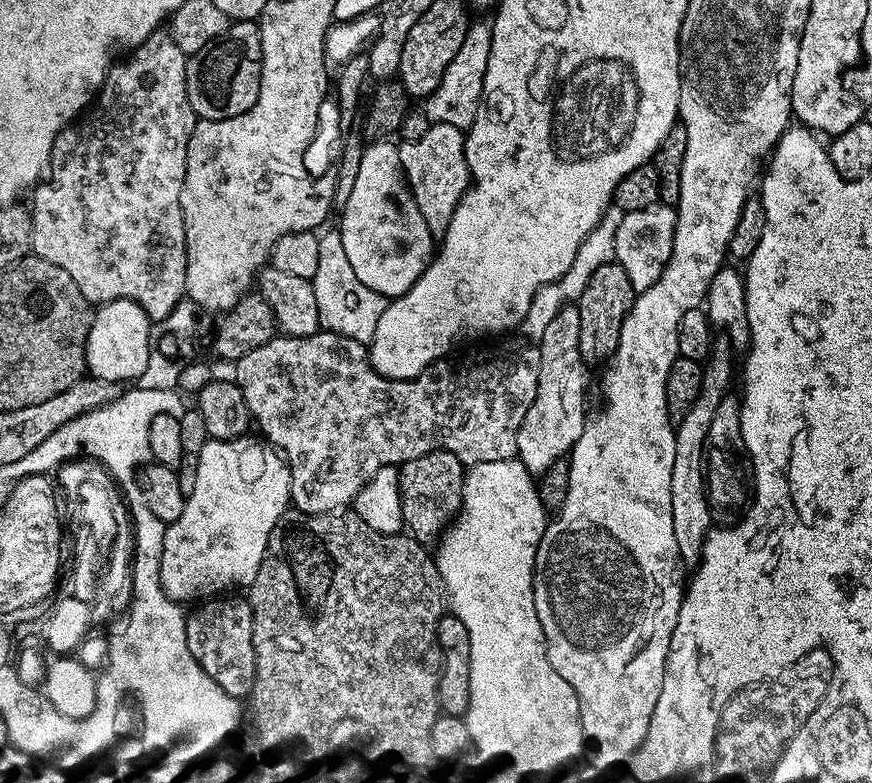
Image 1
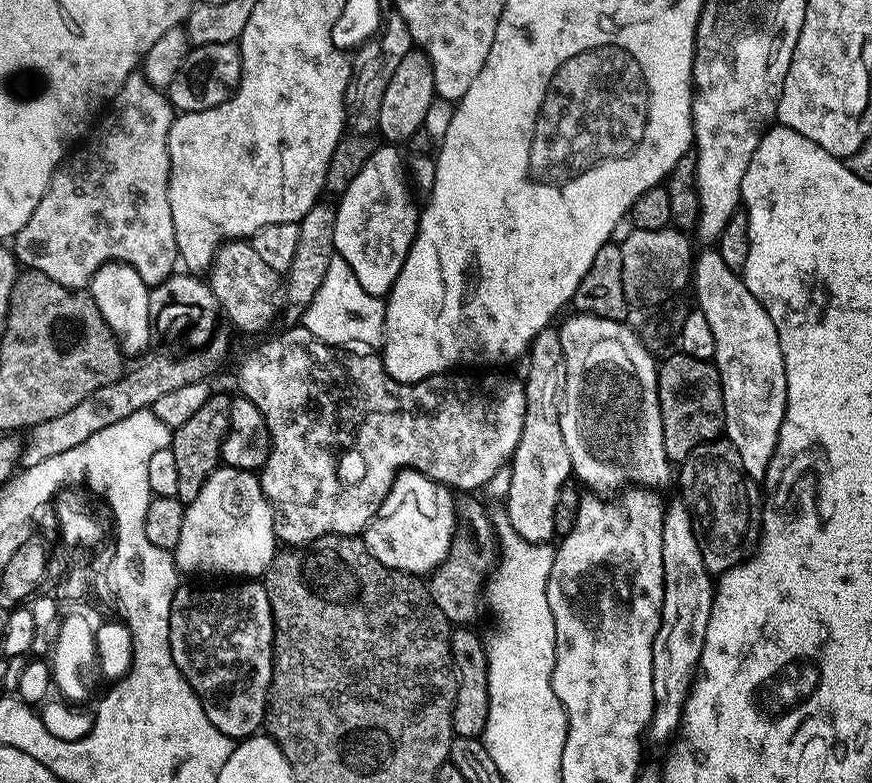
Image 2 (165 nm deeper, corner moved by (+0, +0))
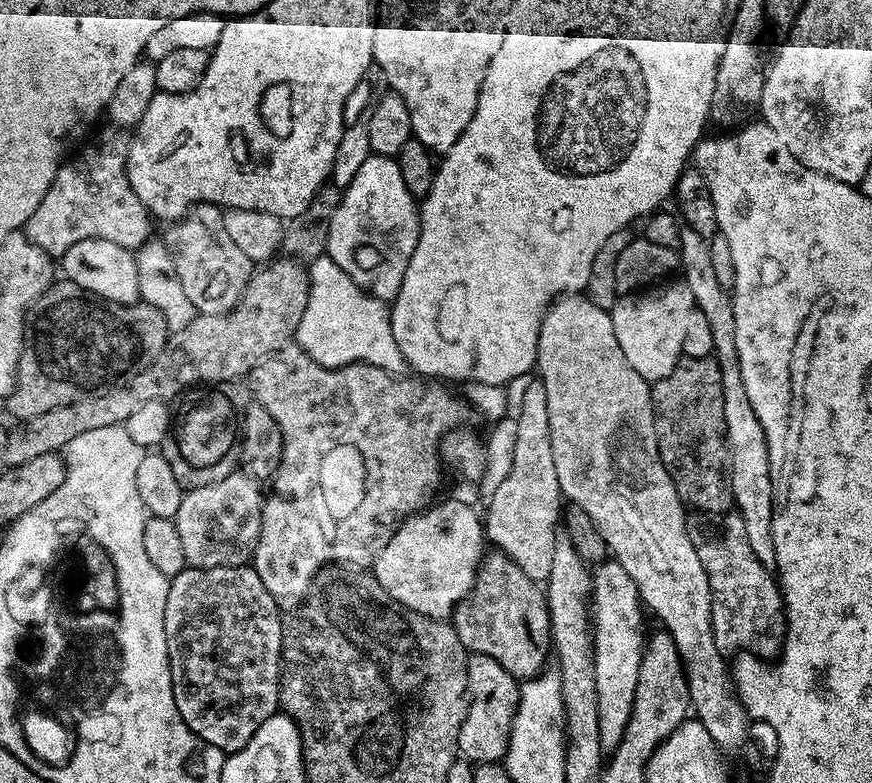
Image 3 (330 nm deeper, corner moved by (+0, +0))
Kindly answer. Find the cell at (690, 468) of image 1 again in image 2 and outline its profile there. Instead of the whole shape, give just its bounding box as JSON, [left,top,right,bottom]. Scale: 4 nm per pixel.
[646,500,714,744]

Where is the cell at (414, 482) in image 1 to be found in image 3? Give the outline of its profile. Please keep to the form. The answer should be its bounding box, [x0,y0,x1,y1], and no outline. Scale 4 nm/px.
[450,550,552,681]

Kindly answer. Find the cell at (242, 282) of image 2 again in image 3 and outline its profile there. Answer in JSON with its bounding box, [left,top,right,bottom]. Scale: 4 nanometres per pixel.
[162,203,254,316]

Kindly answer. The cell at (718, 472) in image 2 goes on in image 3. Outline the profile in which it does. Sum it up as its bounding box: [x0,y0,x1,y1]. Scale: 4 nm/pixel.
[695,514,786,658]

